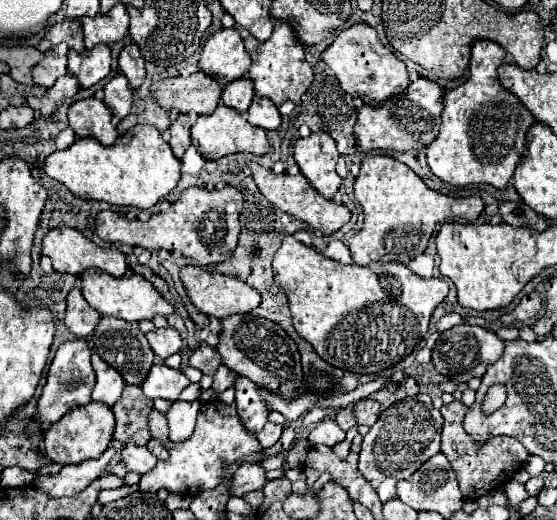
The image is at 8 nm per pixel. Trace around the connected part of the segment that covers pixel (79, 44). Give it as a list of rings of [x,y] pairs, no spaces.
[[[77,19],[73,21],[63,21],[63,23],[57,23],[53,25],[45,37],[41,39],[39,43],[39,51],[45,53],[47,49],[51,49],[53,45],[57,43],[67,43],[69,47],[73,47],[75,51],[85,51],[85,45],[83,45],[83,29],[81,29],[81,23]]]

